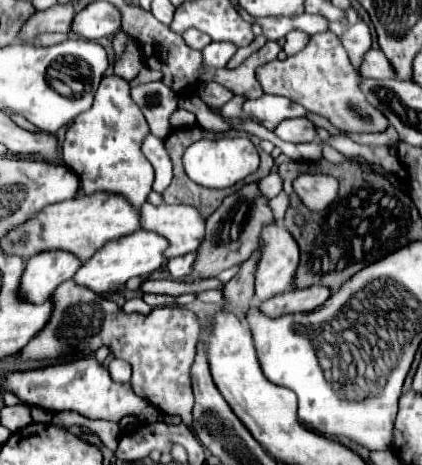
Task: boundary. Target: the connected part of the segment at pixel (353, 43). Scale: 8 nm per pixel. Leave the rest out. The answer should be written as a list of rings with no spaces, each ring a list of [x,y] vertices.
[[[359,19],[355,25],[349,25],[345,29],[345,33],[341,35],[341,43],[345,47],[345,51],[349,53],[349,59],[353,63],[353,67],[357,69],[359,61],[363,59],[365,51],[371,47],[371,33],[369,27]]]

